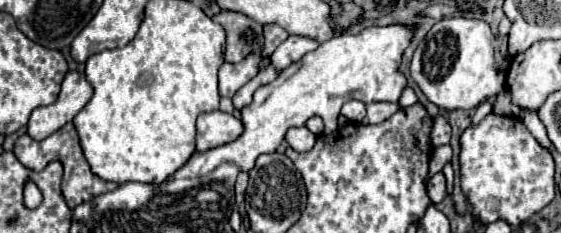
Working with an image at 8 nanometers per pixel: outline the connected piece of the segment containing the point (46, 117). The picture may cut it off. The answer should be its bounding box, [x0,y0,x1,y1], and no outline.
[28,72,94,140]

